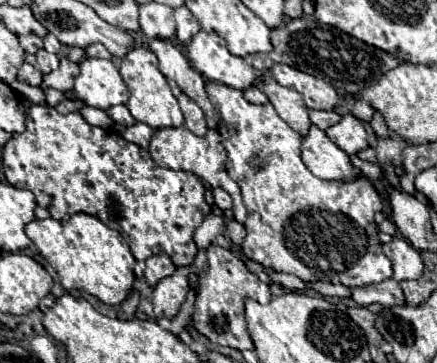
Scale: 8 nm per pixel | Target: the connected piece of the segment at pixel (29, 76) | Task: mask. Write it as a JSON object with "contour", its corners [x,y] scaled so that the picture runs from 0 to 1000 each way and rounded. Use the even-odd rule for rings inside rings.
{"contour":[[[55,174],[55,179],[46,185],[46,196],[41,196],[41,223],[64,229],[64,234],[82,234],[82,240],[92,240],[92,229],[96,229],[96,201],[92,201],[78,179]]]}

